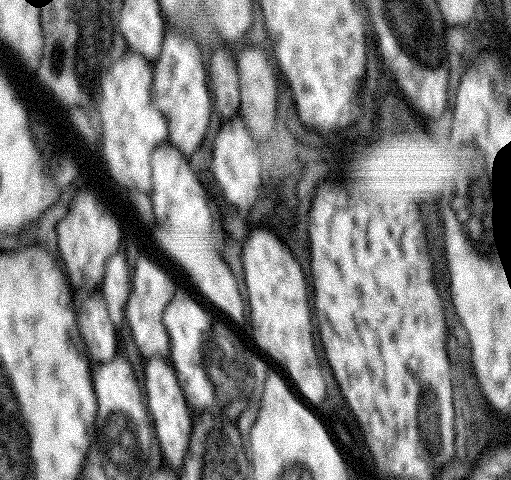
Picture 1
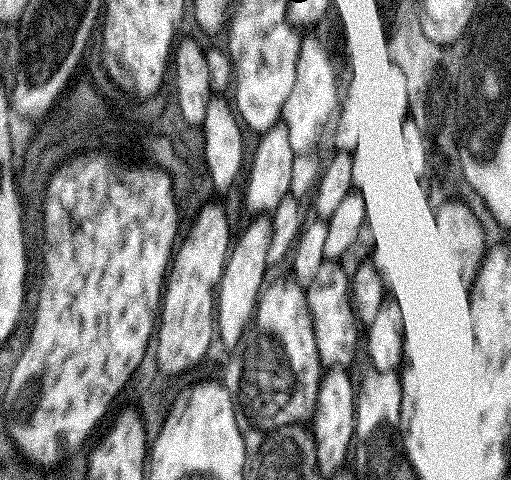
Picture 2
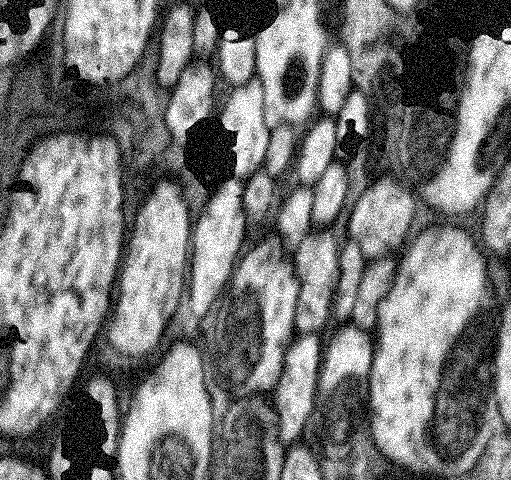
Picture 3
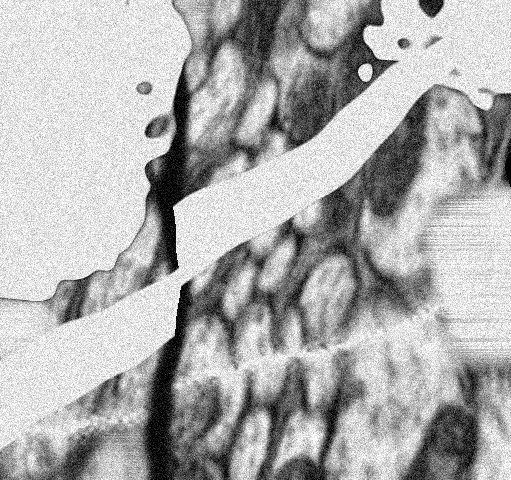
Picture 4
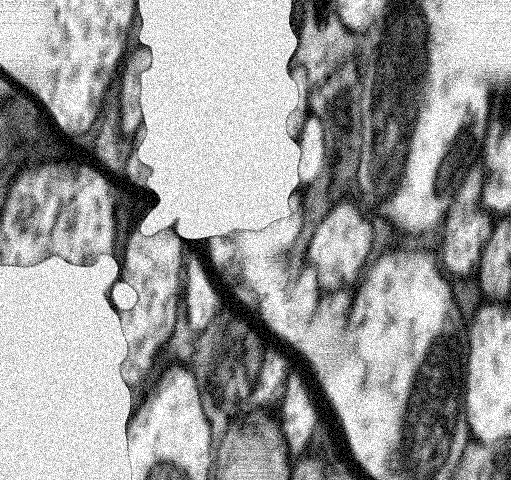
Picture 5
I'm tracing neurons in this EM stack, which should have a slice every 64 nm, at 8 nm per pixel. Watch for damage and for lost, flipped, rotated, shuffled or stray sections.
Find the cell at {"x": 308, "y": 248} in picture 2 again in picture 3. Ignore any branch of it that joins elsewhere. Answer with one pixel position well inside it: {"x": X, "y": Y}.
{"x": 294, "y": 223}

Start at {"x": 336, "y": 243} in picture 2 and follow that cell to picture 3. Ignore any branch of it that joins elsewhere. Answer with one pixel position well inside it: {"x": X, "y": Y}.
{"x": 330, "y": 192}

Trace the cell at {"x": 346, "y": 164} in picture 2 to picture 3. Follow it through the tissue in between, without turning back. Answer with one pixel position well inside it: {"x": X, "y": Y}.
{"x": 319, "y": 146}

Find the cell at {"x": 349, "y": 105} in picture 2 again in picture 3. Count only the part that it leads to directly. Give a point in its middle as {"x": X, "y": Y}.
{"x": 335, "y": 77}

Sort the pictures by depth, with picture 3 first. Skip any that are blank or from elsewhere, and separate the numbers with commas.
3, 5, 1, 4, 2

